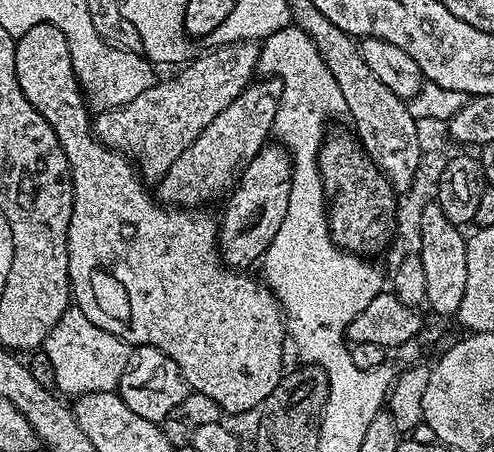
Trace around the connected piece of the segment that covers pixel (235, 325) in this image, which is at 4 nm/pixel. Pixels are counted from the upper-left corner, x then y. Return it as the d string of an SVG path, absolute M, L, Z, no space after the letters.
M47 23L35 25L18 38L16 74L18 75L18 87L22 87L22 95L26 95L26 99L30 99L34 111L38 111L38 115L42 115L42 119L46 119L46 123L50 123L50 127L54 127L54 135L58 135L58 143L66 155L68 174L72 176L72 214L68 228L68 284L75 308L80 309L82 315L86 315L86 319L90 319L90 323L94 323L94 327L102 327L102 331L110 331L110 335L127 341L129 346L158 347L158 351L165 353L180 368L180 374L184 376L189 390L208 395L225 414L230 415L234 409L259 410L260 406L264 404L264 400L270 395L270 391L274 391L274 387L278 387L281 377L286 372L286 366L284 366L284 345L286 349L284 310L281 309L272 290L263 280L255 281L254 278L248 277L252 275L247 272L229 269L221 261L218 221L215 216L207 217L204 211L189 211L183 207L165 207L153 196L149 186L138 176L137 166L129 158L125 157L123 153L117 153L114 149L107 149L102 142L96 140L95 135L92 134L92 117L86 108L86 98L80 91L79 81L76 80L66 35L62 35L62 31L58 27Z

